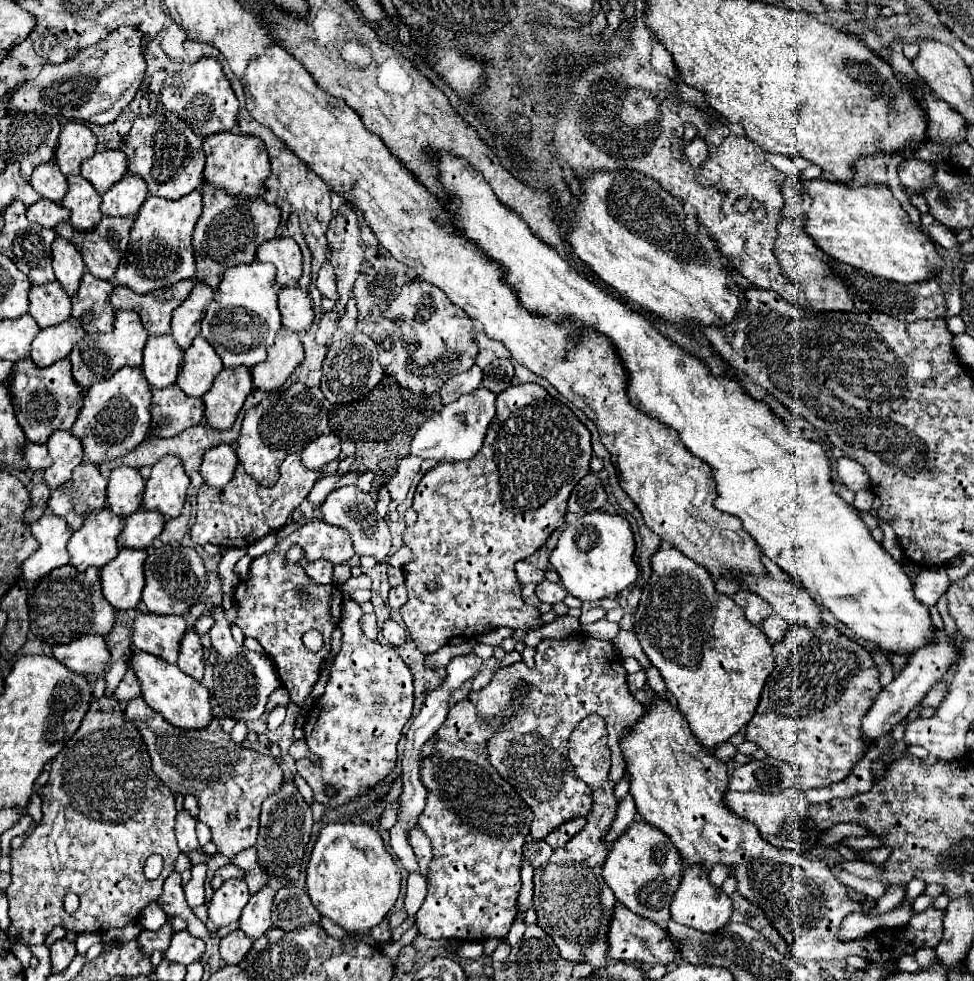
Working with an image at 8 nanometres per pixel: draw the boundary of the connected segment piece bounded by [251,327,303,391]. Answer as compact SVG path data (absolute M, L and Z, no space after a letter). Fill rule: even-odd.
M281 327L277 331L275 343L267 349L267 359L251 367L253 387L261 391L281 389L301 361L303 361L303 345L297 333L287 331L287 327Z

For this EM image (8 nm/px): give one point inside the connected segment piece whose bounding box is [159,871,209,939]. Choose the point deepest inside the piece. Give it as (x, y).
(172, 901)

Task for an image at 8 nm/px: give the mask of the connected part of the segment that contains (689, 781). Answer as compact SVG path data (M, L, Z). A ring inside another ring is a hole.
M655 695L651 703L645 707L645 713L637 723L629 727L629 731L619 741L619 747L623 751L625 763L627 763L627 777L629 777L629 793L635 799L635 807L639 815L669 835L673 845L679 849L681 857L687 865L695 863L707 863L705 867L711 869L715 863L731 863L735 867L733 877L739 881L737 891L745 895L749 901L763 907L767 917L773 921L773 927L779 929L783 939L789 945L789 951L795 959L817 959L817 957L829 957L829 959L841 959L847 955L861 955L871 963L882 961L896 961L903 954L914 955L917 948L935 947L941 941L943 935L943 915L945 911L937 911L933 907L925 909L923 913L913 915L907 927L901 929L878 928L867 933L865 937L841 943L835 939L835 933L847 913L859 911L867 913L869 905L851 901L845 895L843 885L835 879L835 875L829 871L829 867L823 861L811 861L801 857L793 851L779 851L777 847L771 847L759 839L759 831L753 823L747 823L745 819L739 819L737 815L731 815L723 803L723 795L727 791L729 775L725 763L717 761L713 755L709 755L693 737L693 733L687 727L685 717L681 715L679 707L669 701L667 697Z

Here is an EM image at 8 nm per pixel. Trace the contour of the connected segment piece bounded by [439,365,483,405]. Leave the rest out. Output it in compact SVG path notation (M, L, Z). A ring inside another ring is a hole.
M473 365L471 369L453 375L439 391L443 405L449 405L449 403L457 401L463 393L471 393L477 387L481 387L481 377L483 377L483 373L481 373L479 365Z

